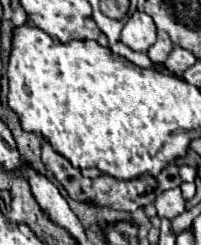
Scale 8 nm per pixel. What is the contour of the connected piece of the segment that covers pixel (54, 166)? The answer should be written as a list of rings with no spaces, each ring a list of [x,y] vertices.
[[[48,142],[42,146],[42,162],[48,166],[48,170],[56,176],[56,180],[68,190],[68,194],[74,198],[74,200],[92,200],[100,206],[114,206],[116,210],[130,210],[134,212],[136,208],[140,206],[148,206],[156,200],[158,194],[162,194],[164,190],[170,190],[170,188],[176,188],[180,186],[180,176],[178,176],[178,166],[176,164],[170,164],[166,166],[156,178],[152,176],[142,176],[142,178],[136,178],[136,180],[130,180],[130,182],[124,182],[124,180],[116,180],[116,178],[108,178],[108,180],[90,180],[90,178],[84,178],[80,174],[78,168],[74,168],[62,154],[58,154]]]

